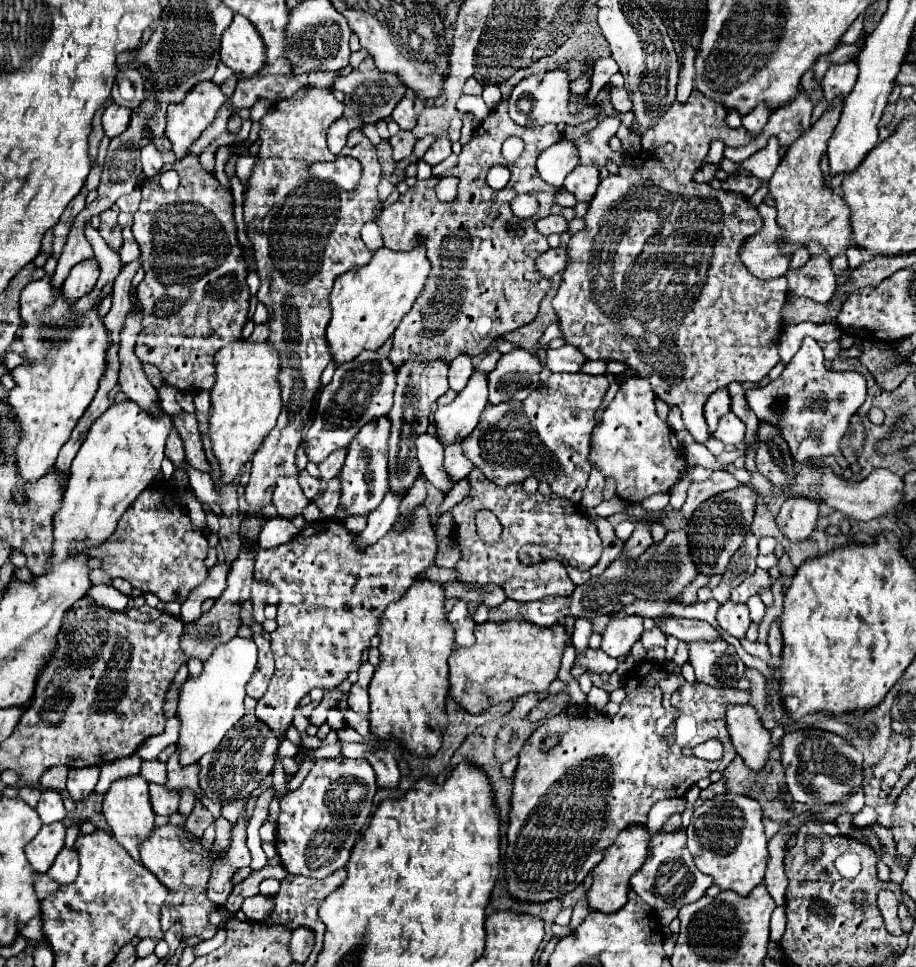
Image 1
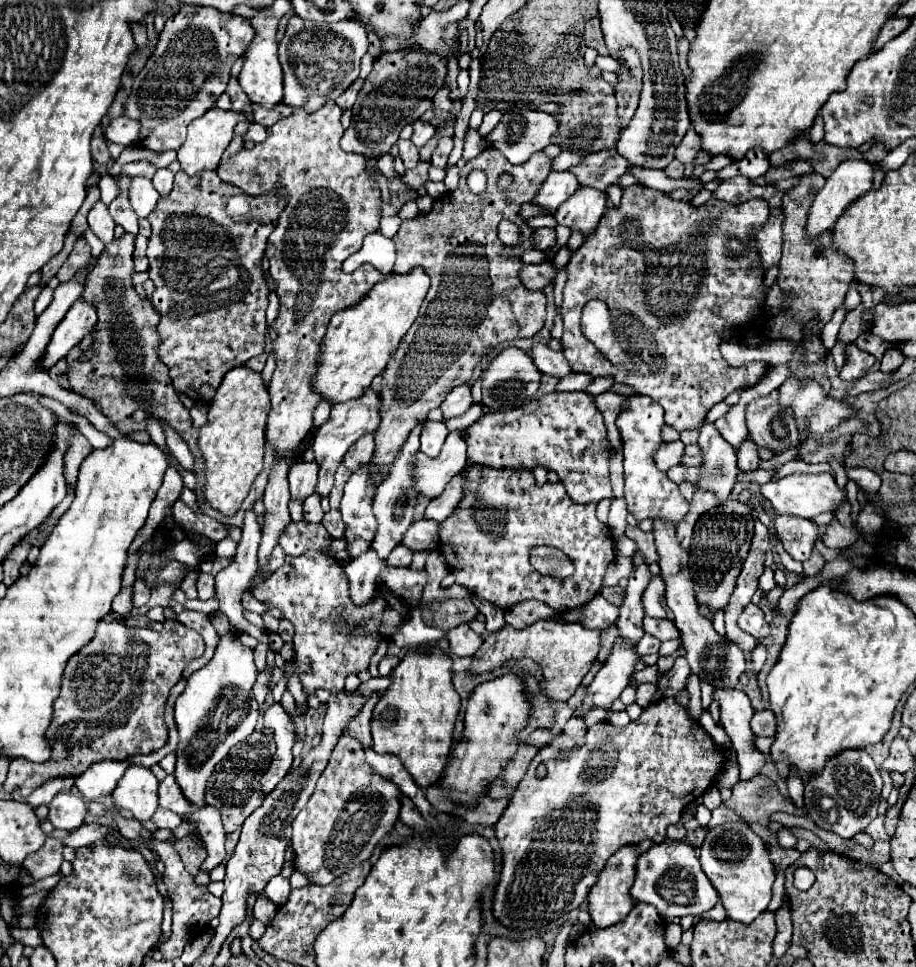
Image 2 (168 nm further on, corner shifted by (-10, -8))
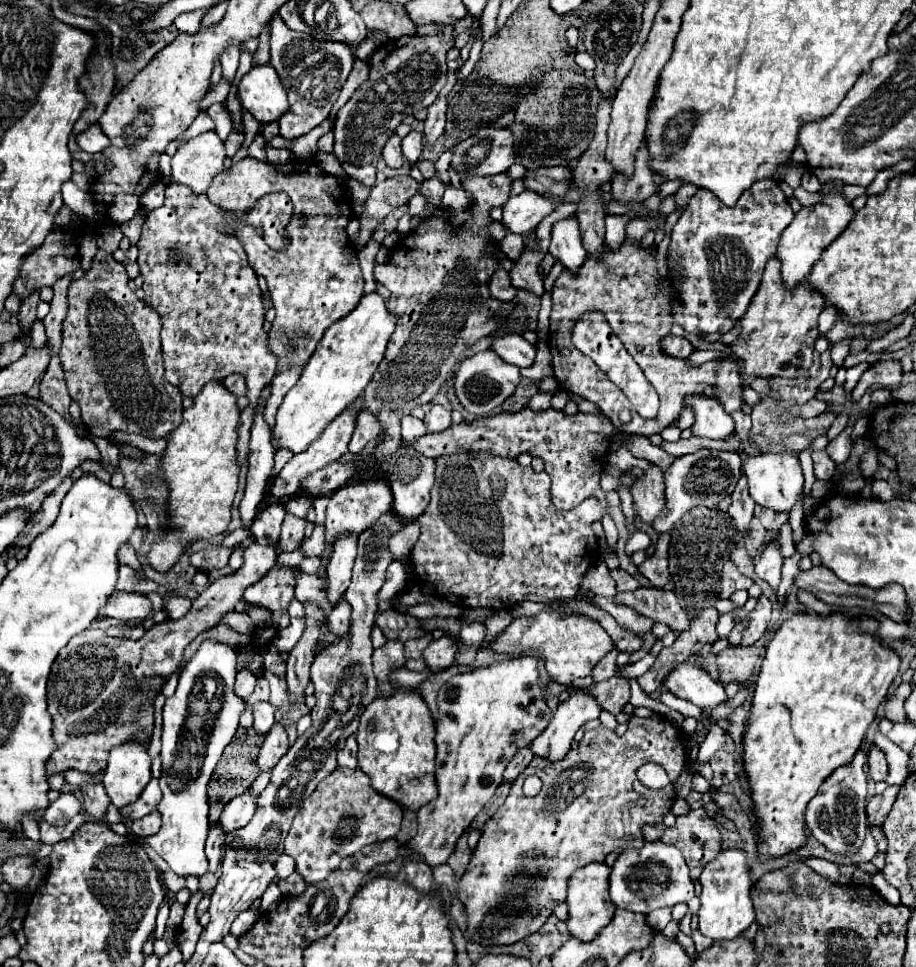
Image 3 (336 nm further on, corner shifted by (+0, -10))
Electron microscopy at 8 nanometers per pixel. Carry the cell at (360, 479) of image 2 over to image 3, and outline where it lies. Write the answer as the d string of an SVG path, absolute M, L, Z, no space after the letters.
M355 534L341 536L333 542L329 566L327 566L327 578L329 578L327 590L329 590L331 604L335 604L347 590L351 582L351 568L353 568L355 556L357 556L357 536Z

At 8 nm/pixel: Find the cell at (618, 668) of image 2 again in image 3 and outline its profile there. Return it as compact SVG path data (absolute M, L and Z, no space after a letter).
M575 690L565 702L559 704L549 726L531 742L535 756L549 760L561 760L571 748L575 732L591 718L599 718L601 706L595 696L585 690Z

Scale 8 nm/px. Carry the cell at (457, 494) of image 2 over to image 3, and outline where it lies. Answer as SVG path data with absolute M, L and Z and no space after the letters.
M409 520L409 522L403 524L403 528L395 536L391 536L389 548L393 550L395 560L399 560L405 554L411 554L411 548L419 538L419 530L421 530L419 520Z

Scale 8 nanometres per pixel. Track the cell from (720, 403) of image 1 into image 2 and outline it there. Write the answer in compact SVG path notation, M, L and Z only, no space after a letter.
M703 424L697 440L703 452L703 464L697 480L699 490L709 490L719 502L725 502L737 482L737 450L723 440L715 424Z

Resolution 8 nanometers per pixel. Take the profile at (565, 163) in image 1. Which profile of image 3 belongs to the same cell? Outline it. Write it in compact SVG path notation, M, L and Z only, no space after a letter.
M525 190L519 196L509 198L509 204L503 206L503 224L515 234L531 232L545 216L549 216L559 202L539 194L535 190Z

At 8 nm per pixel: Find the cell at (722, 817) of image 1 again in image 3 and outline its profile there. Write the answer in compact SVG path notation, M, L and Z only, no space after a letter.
M721 848L713 862L703 866L701 878L701 910L699 910L699 930L711 940L731 940L745 932L755 920L755 908L751 900L751 868L745 850Z

